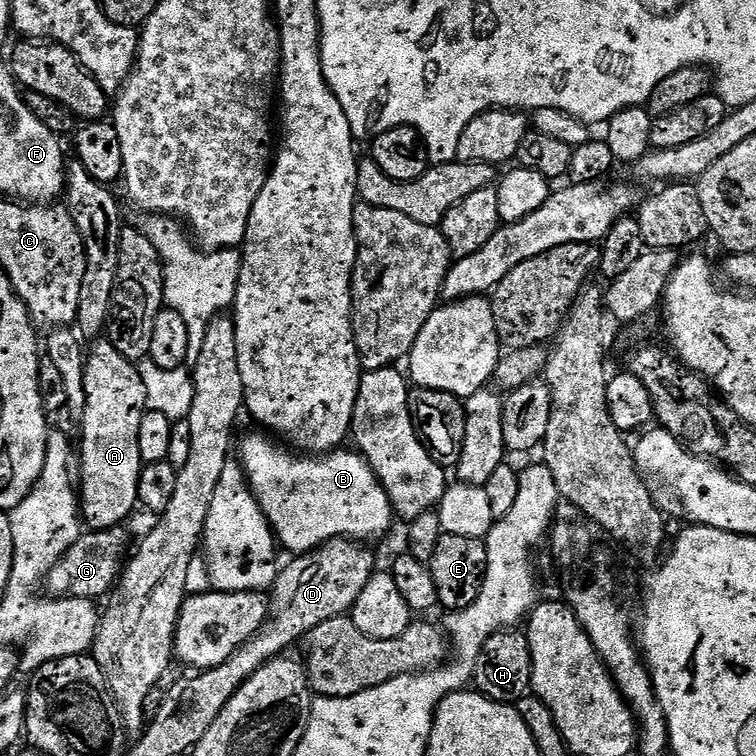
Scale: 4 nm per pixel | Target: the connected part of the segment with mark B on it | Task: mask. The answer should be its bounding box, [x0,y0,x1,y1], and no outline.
[238,436,394,554]

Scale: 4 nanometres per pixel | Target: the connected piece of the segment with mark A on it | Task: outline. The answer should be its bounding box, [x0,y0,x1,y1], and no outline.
[78,339,148,530]

